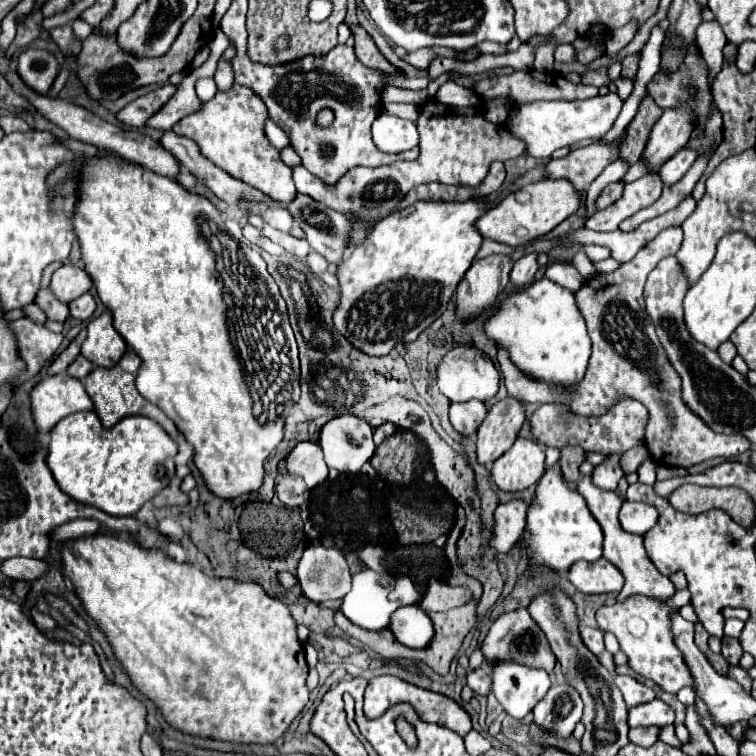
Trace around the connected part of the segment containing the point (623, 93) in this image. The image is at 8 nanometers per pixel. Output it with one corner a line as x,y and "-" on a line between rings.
619,77
615,80
615,85
617,87
617,93
619,97
625,101
633,90
633,82
627,78

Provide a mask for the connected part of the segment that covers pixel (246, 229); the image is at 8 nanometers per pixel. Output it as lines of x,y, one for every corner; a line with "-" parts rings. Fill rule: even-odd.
245,224
243,226
243,238
245,240
249,240
251,244
255,244
255,246
259,246
261,250
265,250
267,254
283,254
283,248
279,248
277,244
273,244
271,240
267,240
263,234
261,234
261,230
257,230
257,228
253,228
251,224

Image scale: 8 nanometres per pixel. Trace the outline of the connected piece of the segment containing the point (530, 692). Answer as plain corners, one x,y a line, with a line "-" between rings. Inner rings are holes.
503,662
491,670
493,694
501,702
503,710
515,718
523,720
537,702
547,694
549,674
535,668
523,668
523,664

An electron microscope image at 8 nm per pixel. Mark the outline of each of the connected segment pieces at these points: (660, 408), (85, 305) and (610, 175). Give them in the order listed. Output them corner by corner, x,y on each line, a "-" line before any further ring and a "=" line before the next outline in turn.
667,228
649,242
631,262
625,262
613,274
597,274
577,292
579,310
587,322
593,340
593,354
581,384
571,394
571,408
579,416
601,416
605,406
613,406
619,396
631,396
649,410
645,446
661,466
695,466
711,458
735,458
751,448
743,436
723,436
711,432
695,414
687,410
679,396
679,376
671,368
663,346
655,334
655,326
645,312
643,286
647,274
669,254
681,248
683,230
=
83,294
79,298
75,298
73,302
69,302
69,308
71,308
71,316
77,318
77,320
87,320
95,308
97,308
97,302
91,294
=
615,160
615,162
611,162
611,164
591,182
591,186
589,186
589,190
587,190
587,200
585,200
587,214
585,214
583,220
589,220
589,218
595,214
595,200
599,198
599,194
603,192
603,188
609,186
609,184
613,184
613,182
617,182
617,180
621,180
623,174
627,172
627,168
629,168
629,166
623,164
623,160

